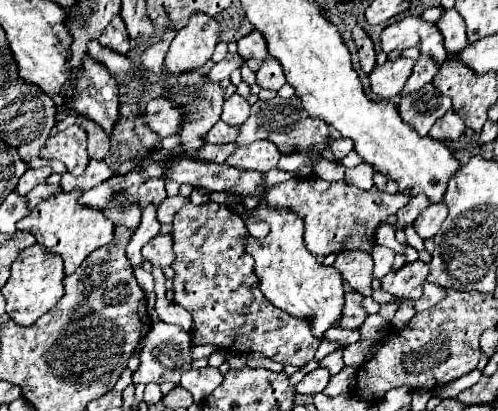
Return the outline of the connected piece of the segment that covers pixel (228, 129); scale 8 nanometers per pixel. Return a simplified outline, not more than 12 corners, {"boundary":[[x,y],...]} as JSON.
{"boundary":[[218,120],[206,134],[210,144],[226,144],[238,138],[240,126]]}

